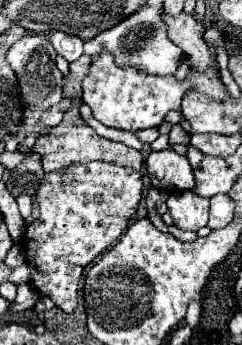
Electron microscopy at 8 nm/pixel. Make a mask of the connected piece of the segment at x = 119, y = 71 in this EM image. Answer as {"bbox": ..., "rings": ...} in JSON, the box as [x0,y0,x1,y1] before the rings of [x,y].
{"bbox":[82,54,226,130],"rings":[[[102,54],[94,58],[88,76],[82,80],[82,100],[92,108],[96,120],[104,126],[122,128],[122,130],[142,130],[142,128],[156,128],[164,120],[168,110],[178,110],[180,100],[184,98],[188,88],[196,88],[210,98],[224,98],[226,88],[216,78],[214,70],[206,74],[194,74],[184,82],[176,82],[176,78],[162,78],[162,76],[146,76],[136,72],[134,68],[118,68],[110,54]]]}

